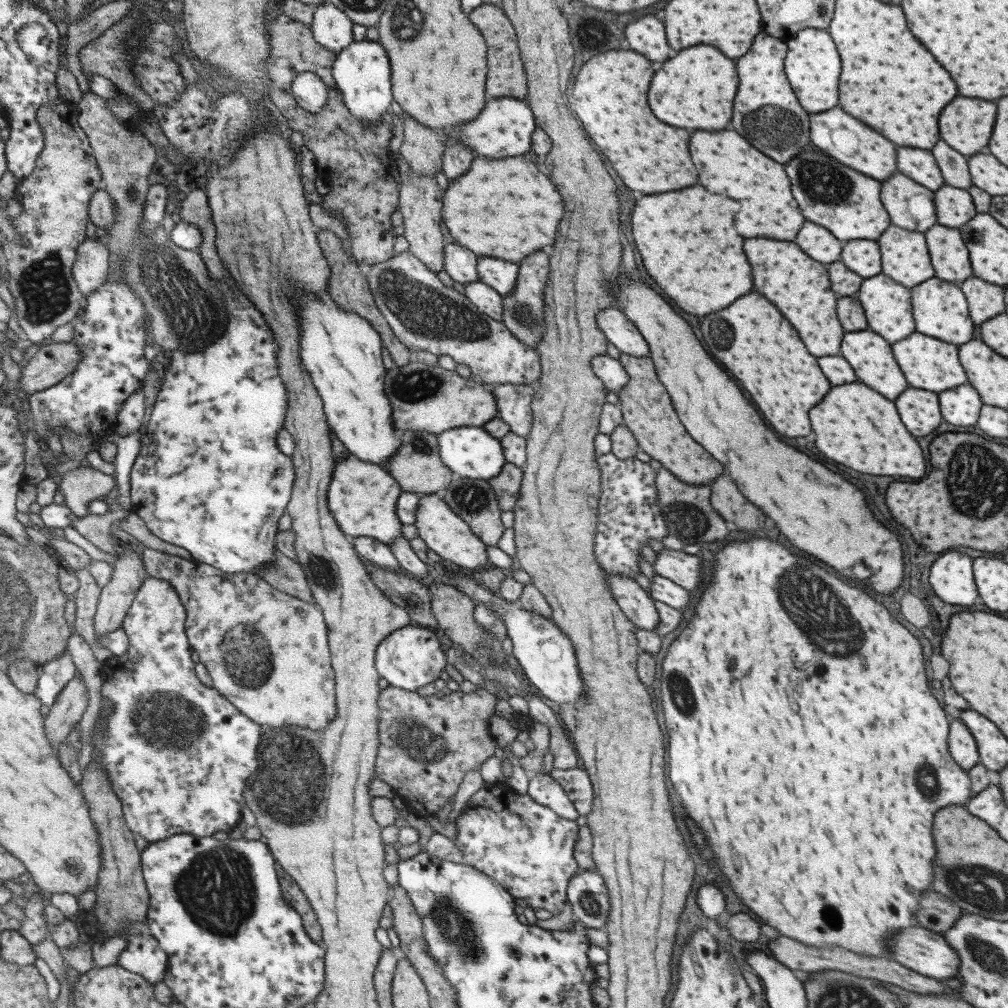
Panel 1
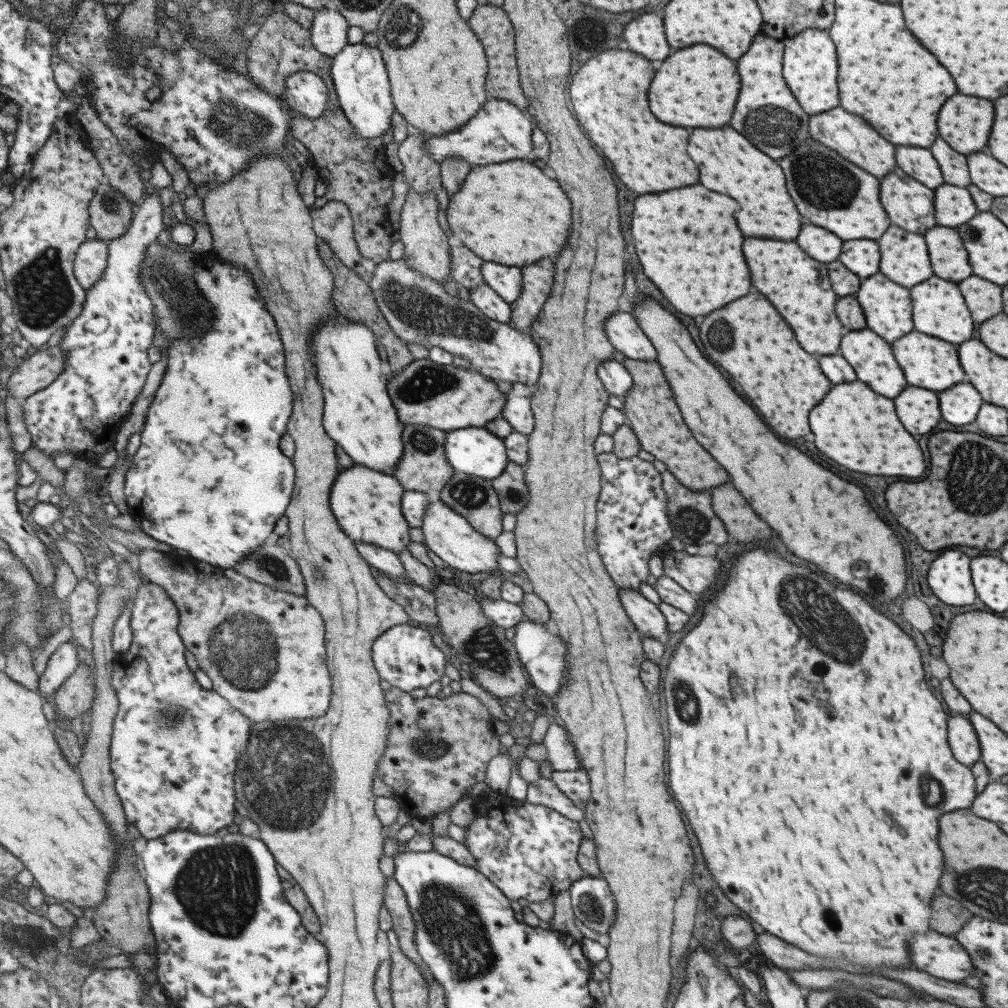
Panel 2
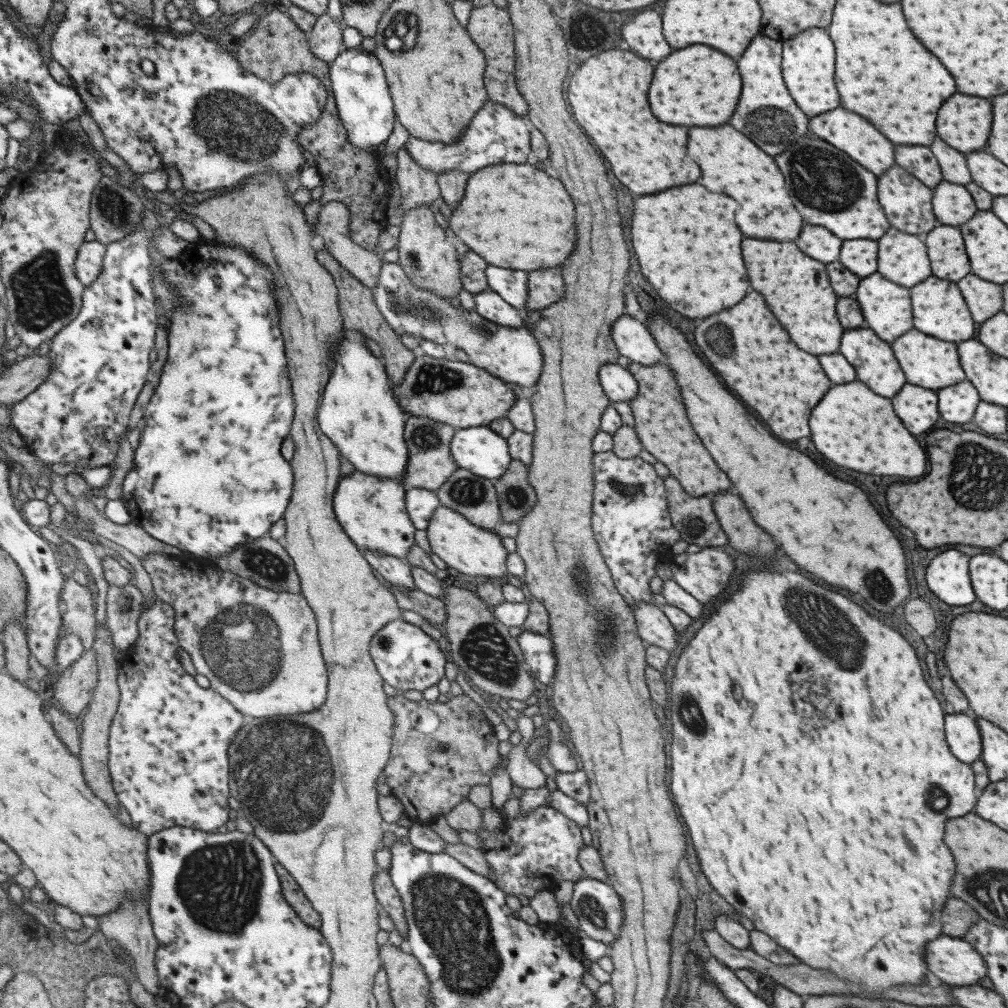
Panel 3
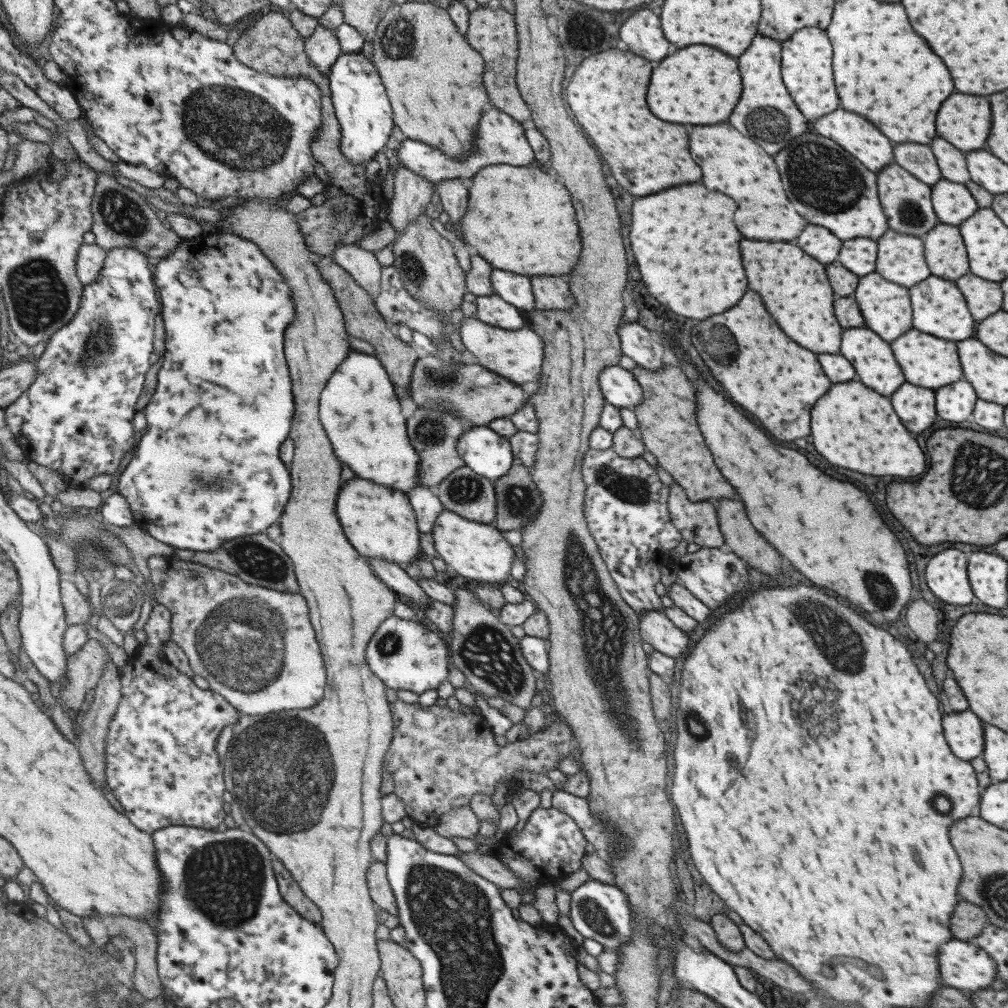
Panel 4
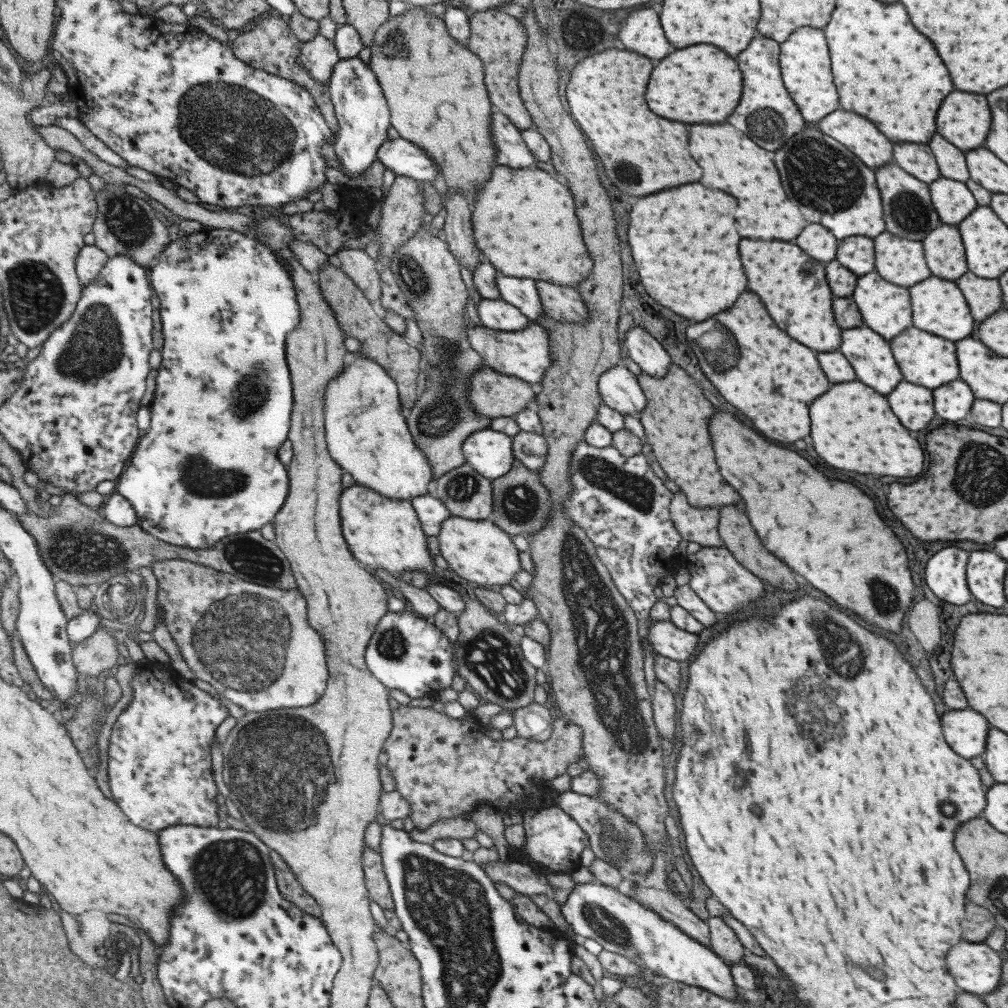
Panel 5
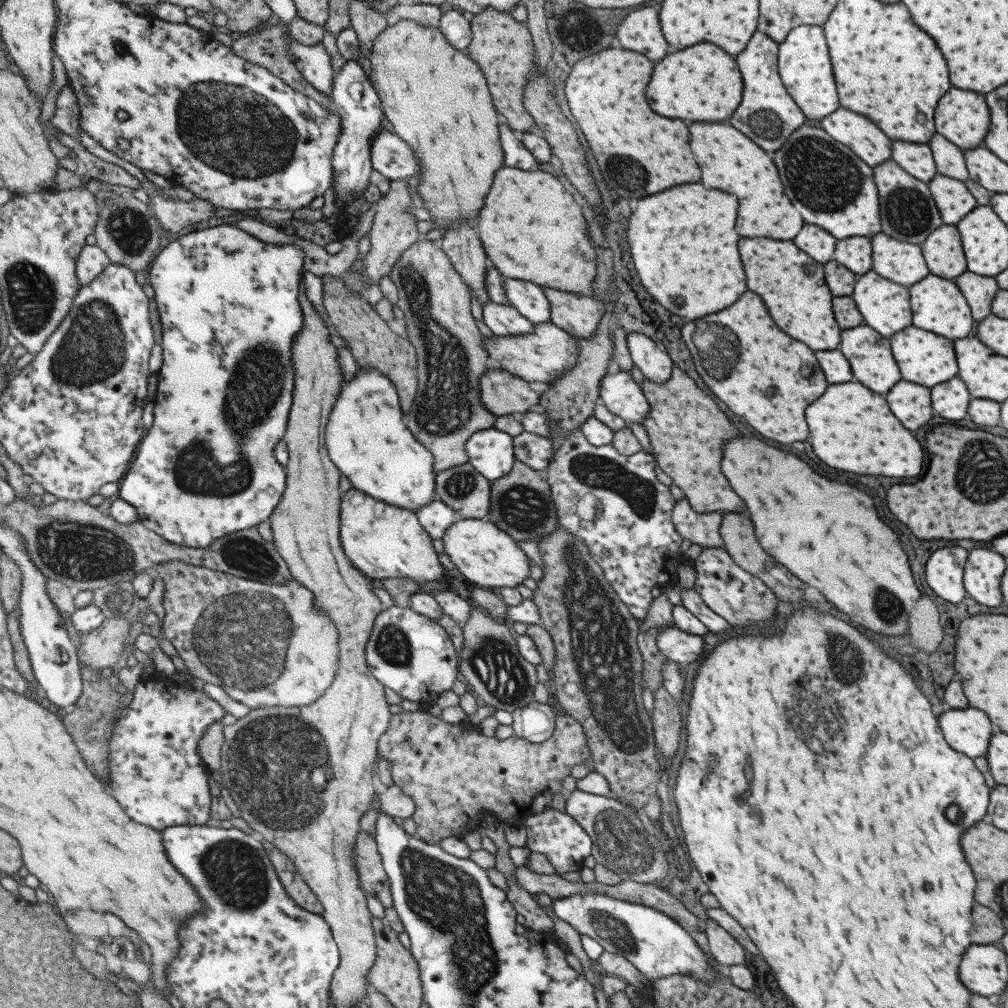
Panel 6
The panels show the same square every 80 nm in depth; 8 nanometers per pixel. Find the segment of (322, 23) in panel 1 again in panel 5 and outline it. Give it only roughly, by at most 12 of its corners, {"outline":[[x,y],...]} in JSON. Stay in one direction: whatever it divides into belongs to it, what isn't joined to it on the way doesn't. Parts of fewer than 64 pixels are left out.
{"outline":[[323,34],[304,43],[298,61],[329,85],[342,59],[334,40]]}

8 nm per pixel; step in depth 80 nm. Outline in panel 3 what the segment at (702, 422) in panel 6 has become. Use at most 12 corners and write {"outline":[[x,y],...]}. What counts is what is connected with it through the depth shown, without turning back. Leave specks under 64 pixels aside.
{"outline":[[631,361],[642,449],[693,498],[727,476],[687,422],[668,366]]}

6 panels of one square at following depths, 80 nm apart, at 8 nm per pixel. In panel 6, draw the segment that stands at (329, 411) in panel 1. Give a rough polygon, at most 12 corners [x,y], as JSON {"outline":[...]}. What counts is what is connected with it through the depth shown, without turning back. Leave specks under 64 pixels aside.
{"outline":[[360,366],[326,431],[353,487],[415,512],[439,499],[434,453],[397,388]]}

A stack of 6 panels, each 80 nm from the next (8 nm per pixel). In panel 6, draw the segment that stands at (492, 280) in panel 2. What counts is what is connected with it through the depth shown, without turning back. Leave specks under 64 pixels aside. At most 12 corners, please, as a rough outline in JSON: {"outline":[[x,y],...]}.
{"outline":[[503,278],[509,305],[534,325],[549,321],[543,291]]}

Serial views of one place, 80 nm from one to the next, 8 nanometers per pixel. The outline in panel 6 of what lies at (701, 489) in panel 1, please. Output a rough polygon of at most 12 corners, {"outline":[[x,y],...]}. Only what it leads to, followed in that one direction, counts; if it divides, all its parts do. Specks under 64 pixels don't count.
{"outline":[[683,497],[670,519],[683,540],[723,547],[721,513],[695,512]]}

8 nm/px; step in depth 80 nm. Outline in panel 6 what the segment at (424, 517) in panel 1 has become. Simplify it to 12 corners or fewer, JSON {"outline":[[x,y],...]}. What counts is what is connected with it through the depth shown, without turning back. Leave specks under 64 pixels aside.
{"outline":[[487,519],[454,522],[444,552],[476,586],[529,577],[519,546]]}

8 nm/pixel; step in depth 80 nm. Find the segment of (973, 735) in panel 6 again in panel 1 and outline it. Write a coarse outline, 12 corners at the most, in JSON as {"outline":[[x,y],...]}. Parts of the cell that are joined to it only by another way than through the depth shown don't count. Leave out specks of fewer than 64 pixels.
{"outline":[[959,720],[949,722],[946,745],[959,769],[978,763],[975,742]]}

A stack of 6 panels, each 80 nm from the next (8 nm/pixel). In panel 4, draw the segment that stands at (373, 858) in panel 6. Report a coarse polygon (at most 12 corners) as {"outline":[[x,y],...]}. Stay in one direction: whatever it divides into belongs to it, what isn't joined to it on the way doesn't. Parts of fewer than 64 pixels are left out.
{"outline":[[374,858],[368,884],[376,905],[400,916],[385,862]]}

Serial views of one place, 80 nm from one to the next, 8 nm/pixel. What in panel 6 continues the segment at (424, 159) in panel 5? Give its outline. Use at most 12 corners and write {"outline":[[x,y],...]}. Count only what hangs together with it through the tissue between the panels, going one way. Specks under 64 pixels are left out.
{"outline":[[393,131],[374,138],[373,168],[390,182],[421,175],[413,148]]}

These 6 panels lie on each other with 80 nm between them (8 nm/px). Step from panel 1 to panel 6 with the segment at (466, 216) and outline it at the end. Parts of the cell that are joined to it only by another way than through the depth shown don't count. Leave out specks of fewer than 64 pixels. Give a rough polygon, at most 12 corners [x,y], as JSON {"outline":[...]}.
{"outline":[[499,168],[479,228],[502,278],[589,296],[581,208]]}

